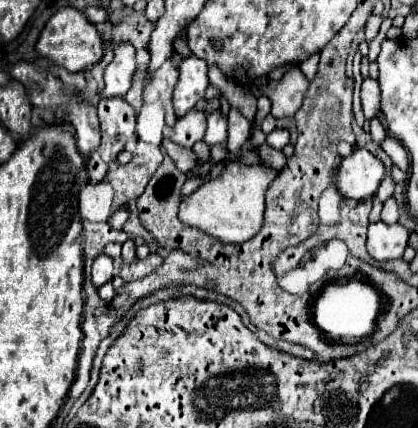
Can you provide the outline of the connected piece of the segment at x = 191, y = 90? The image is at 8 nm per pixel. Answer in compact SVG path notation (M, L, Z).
M190 55L186 57L180 67L180 77L174 89L174 111L178 117L184 117L190 109L196 107L200 99L204 99L208 81L208 63L204 63L200 57Z

